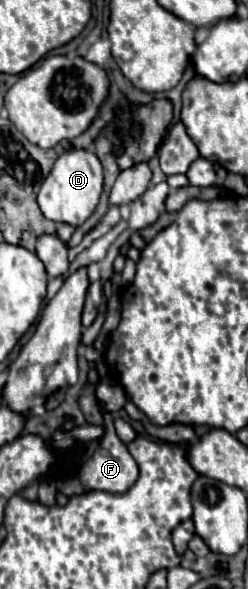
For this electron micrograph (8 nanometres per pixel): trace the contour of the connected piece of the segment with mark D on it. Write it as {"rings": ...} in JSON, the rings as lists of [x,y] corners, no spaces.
{"rings":[[[83,148],[65,150],[53,164],[49,176],[43,180],[37,202],[41,212],[53,222],[67,222],[71,226],[83,224],[95,210],[103,190],[103,168],[95,152]]]}

